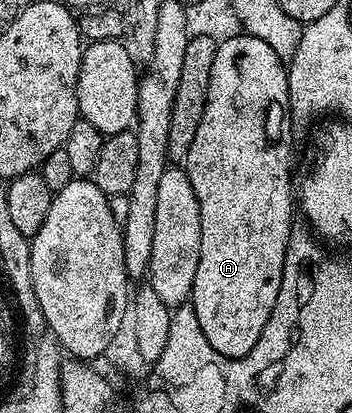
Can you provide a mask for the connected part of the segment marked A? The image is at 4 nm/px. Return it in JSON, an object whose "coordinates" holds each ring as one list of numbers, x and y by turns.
{"coordinates":[[239,32,237,36,230,37,227,41,224,41,224,39,218,41,216,59,212,62,212,80,208,83,208,103,204,103,204,116,200,118,200,127,196,127,196,139,192,139,192,147,188,147,188,155,184,162,184,168,188,179,191,180,200,211,200,257,196,268,194,285,191,287,188,301,189,304,194,306,196,319,200,319,202,337,208,339,208,343,213,347,215,353,219,353,225,357,243,357,244,355,248,355,248,351,252,351,252,347,256,347,256,339,260,339,260,331,264,331,264,323,268,323,268,315,272,315,272,307,276,307,276,295,280,295,280,283,284,275,284,255,286,254,288,239,292,232,290,220,293,219,294,213,296,217,296,189,293,184,290,186,290,125,292,126,292,118,290,115,290,100,288,99,287,66,284,64,283,58,278,57,276,51,272,51,272,47,268,47,268,43,264,43,264,39,256,39,251,33,244,32]]}

